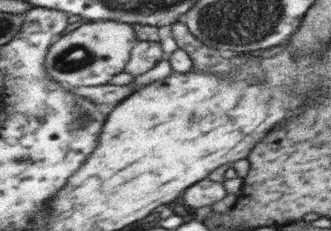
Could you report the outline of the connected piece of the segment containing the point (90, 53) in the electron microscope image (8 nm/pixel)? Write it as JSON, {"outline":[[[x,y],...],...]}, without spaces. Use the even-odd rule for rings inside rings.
{"outline":[[[96,21],[86,23],[70,33],[70,29],[63,36],[54,42],[45,59],[46,73],[55,81],[67,84],[72,87],[92,87],[94,85],[106,85],[109,81],[123,71],[126,62],[134,46],[138,43],[136,34],[130,23],[120,21]]]}

